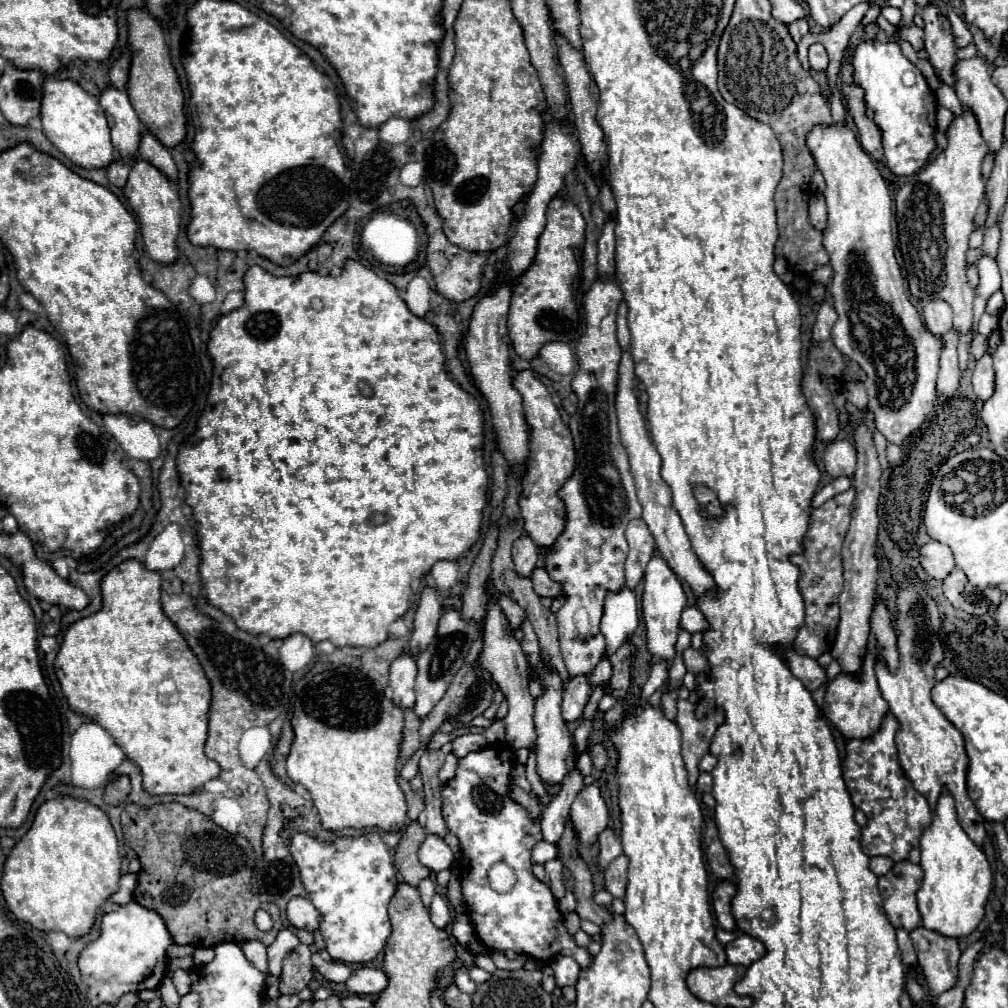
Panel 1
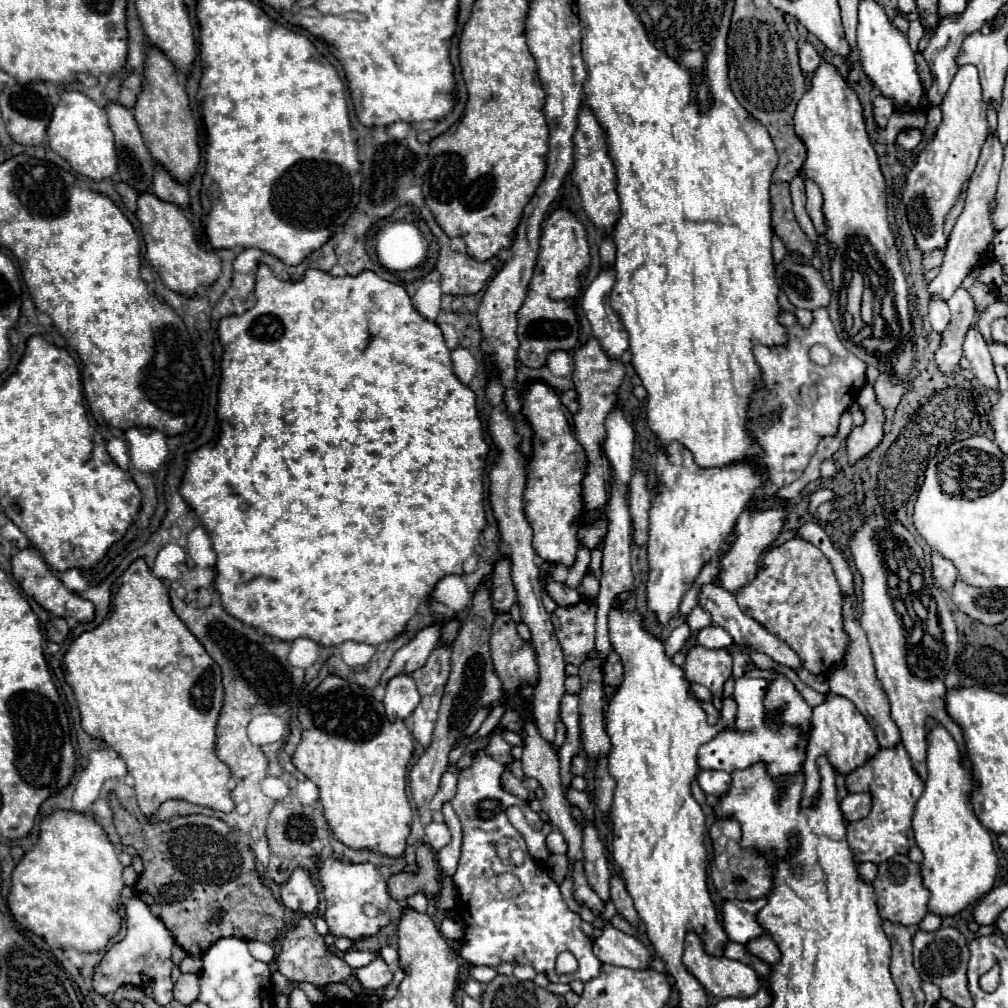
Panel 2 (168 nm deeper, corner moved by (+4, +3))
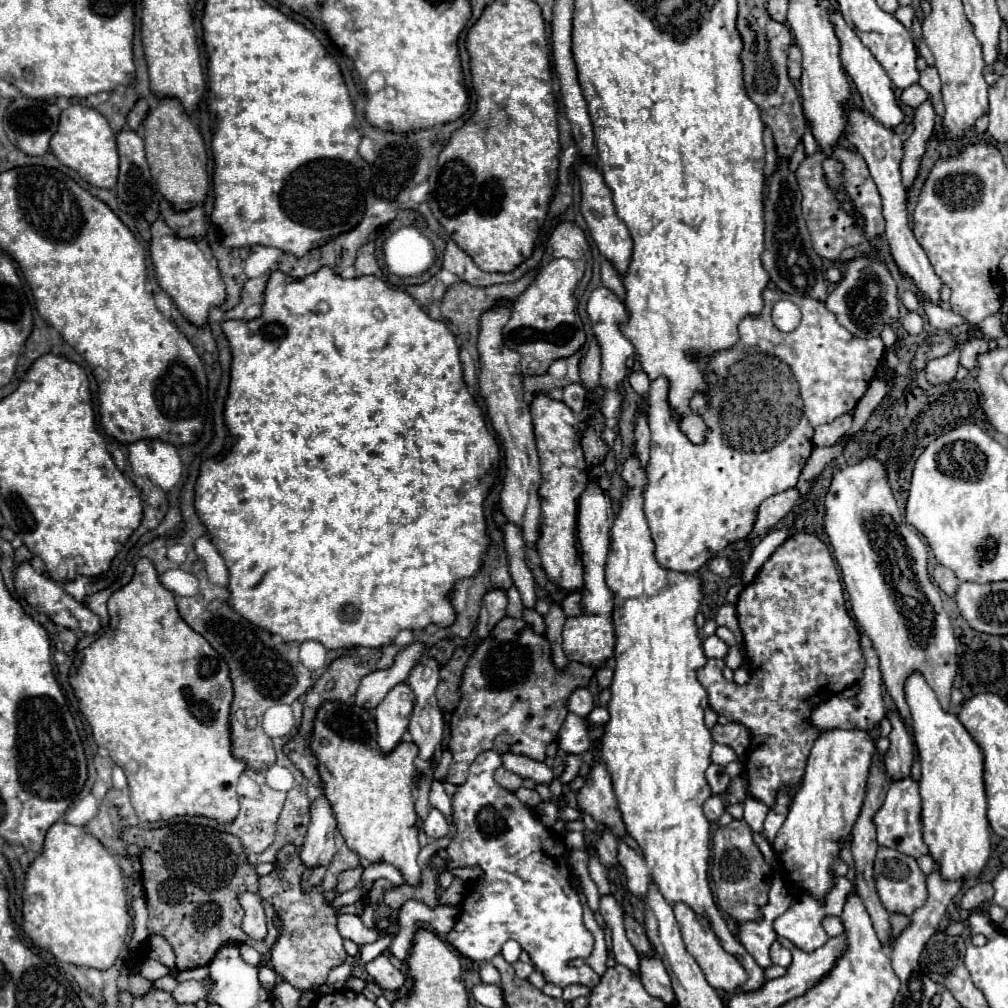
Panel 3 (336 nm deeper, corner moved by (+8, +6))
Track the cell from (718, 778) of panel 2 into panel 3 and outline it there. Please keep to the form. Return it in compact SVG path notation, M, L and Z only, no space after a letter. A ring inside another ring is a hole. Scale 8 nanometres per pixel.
M710 763L706 769L706 781L714 795L722 795L730 783L730 775L724 771L724 767Z

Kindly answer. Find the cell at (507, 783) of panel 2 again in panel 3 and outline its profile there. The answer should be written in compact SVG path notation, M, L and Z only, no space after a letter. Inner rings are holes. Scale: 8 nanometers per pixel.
M498 767L498 769L496 769L494 779L496 779L504 789L508 789L508 791L512 791L512 793L518 791L518 787L520 787L520 783L522 783L522 777L506 771L504 767Z

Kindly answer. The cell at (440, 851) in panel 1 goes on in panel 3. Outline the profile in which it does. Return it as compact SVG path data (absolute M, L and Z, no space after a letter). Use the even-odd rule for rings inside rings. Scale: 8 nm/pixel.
M432 809L430 815L428 815L426 821L424 821L422 831L424 831L430 839L440 839L440 837L444 837L444 835L448 833L448 823L446 823L444 815L442 815L438 809Z

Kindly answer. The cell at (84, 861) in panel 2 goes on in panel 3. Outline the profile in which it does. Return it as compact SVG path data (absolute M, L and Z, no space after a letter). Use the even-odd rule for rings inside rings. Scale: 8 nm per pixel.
M56 821L46 833L42 855L38 855L26 871L22 891L22 929L38 947L50 951L64 963L108 969L124 947L128 927L130 913L126 903L126 883L116 859L84 827Z

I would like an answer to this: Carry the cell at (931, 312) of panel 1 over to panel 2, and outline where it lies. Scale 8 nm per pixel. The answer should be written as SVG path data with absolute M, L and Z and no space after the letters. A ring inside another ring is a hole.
M990 132L990 136L986 138L986 144L982 148L978 166L970 178L970 186L968 186L968 198L966 198L966 206L964 212L960 214L948 246L946 246L946 256L944 256L944 264L938 272L938 276L928 284L928 292L936 298L948 300L954 290L960 286L960 282L968 276L968 268L976 266L988 252L992 238L994 238L994 230L990 224L990 214L988 214L988 204L992 202L994 194L996 194L996 180L1000 176L1000 168L1002 168L1002 156L1004 156L1004 146L1000 144L998 136L994 132Z

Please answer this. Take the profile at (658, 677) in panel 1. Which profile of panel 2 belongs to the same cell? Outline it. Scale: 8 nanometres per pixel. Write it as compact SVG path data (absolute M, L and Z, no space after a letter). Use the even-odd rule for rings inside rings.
M682 624L682 626L676 628L676 630L672 632L672 636L666 640L666 652L668 652L670 656L674 656L674 654L686 644L688 638L690 638L690 626L688 626L688 624Z

